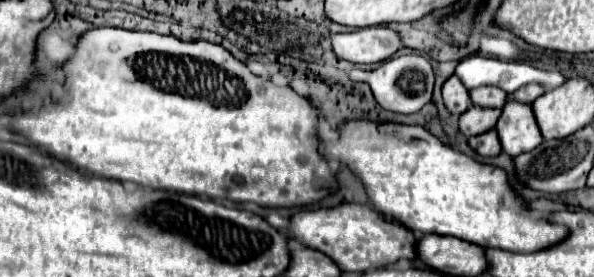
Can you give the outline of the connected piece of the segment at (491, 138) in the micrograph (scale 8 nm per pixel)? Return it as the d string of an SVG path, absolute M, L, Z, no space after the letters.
M488 130L484 134L478 134L478 136L472 136L470 138L470 146L484 158L490 158L490 156L498 156L502 152L502 146L500 146L500 138L498 138L498 132L496 130Z

